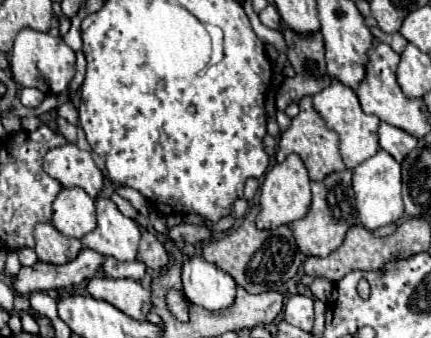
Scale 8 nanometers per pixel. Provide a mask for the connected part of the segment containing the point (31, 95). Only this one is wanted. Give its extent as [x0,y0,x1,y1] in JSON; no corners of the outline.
[20,89,44,109]

